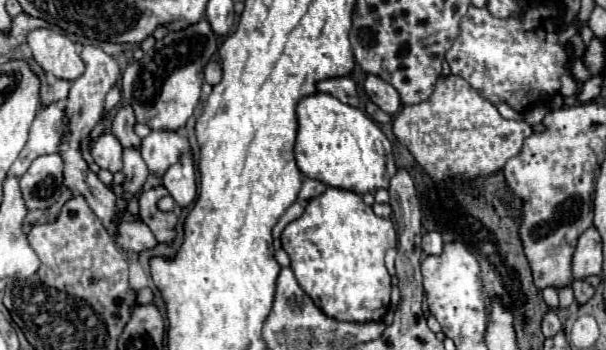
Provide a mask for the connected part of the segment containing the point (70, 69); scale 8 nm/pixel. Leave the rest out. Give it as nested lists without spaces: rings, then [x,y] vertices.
[[[57,26],[41,28],[28,34],[28,46],[44,72],[74,82],[84,74],[84,62],[76,44]]]

